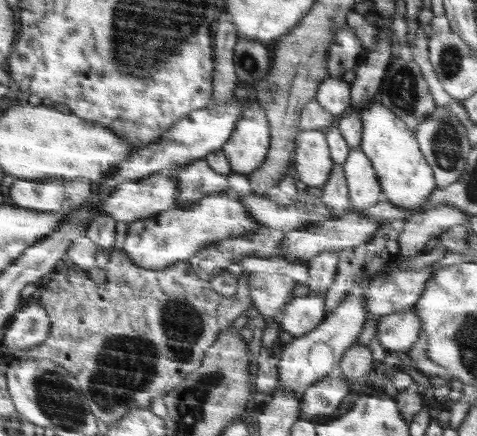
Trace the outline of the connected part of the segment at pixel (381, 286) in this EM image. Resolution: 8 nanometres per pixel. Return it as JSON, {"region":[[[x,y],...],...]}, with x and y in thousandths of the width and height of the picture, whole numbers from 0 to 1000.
{"region":[[[910,603],[881,619],[830,622],[820,633],[788,635],[776,644],[761,670],[769,729],[803,727],[866,706],[922,612],[927,608]]]}

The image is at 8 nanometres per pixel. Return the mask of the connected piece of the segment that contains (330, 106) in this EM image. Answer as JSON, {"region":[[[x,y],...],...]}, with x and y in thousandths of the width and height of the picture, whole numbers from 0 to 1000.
{"region":[[[692,174],[671,193],[665,206],[662,229],[709,273],[730,257],[736,225],[736,190],[721,186],[719,174]]]}

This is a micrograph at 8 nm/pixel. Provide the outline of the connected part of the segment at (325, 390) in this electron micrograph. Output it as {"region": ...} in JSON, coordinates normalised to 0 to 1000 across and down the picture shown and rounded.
{"region":[[[704,839],[667,878],[637,894],[629,904],[627,959],[652,963],[662,954],[688,954],[700,940],[713,940],[709,936],[713,922],[734,899],[721,865],[721,856],[713,853]]]}

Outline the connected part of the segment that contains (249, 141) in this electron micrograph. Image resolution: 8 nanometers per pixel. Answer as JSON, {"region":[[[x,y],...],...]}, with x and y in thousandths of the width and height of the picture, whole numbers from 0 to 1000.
{"region":[[[507,229],[507,273],[463,349],[478,360],[484,397],[520,404],[539,392],[570,335],[562,261],[547,234]]]}

